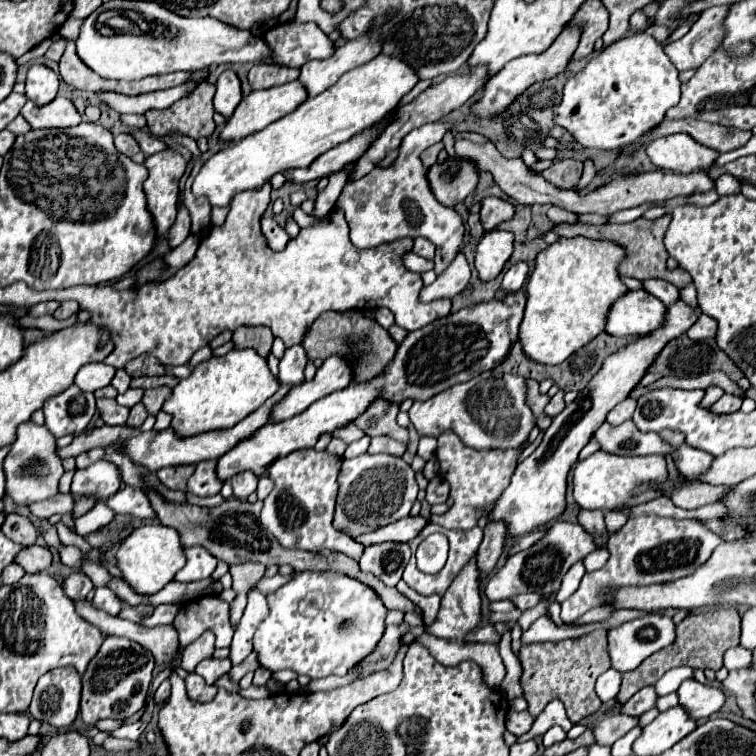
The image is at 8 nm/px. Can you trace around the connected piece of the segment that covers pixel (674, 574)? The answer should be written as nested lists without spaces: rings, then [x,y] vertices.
[[[638,516],[634,520],[628,520],[626,526],[618,534],[612,534],[608,540],[610,558],[606,566],[596,572],[584,574],[578,590],[562,602],[562,622],[574,622],[590,608],[602,606],[602,586],[650,586],[692,574],[712,556],[714,548],[720,542],[722,540],[706,530],[698,520],[670,520],[662,516]]]

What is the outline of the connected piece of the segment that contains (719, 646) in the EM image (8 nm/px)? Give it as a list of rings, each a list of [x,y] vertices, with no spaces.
[[[712,608],[704,614],[690,614],[686,616],[678,626],[678,636],[674,640],[674,644],[670,648],[664,648],[662,652],[656,652],[654,656],[650,656],[650,660],[646,660],[646,664],[642,664],[640,668],[636,668],[634,672],[626,672],[622,674],[622,688],[616,696],[618,704],[628,702],[638,690],[656,684],[656,680],[668,672],[670,668],[678,668],[678,666],[690,666],[690,668],[700,668],[700,670],[720,670],[722,668],[722,656],[728,648],[738,646],[740,642],[740,614],[736,608]]]

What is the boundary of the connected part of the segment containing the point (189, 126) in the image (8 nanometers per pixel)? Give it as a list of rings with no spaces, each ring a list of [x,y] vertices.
[[[204,82],[190,96],[180,98],[166,110],[148,110],[144,116],[148,120],[148,130],[156,138],[166,138],[172,132],[186,134],[194,140],[200,136],[210,136],[216,128],[212,116],[214,86]]]

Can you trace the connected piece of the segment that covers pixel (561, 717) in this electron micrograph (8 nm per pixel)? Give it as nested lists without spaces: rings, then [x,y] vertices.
[[[560,700],[548,702],[548,706],[546,706],[546,708],[542,710],[542,714],[536,718],[536,722],[534,722],[534,726],[532,726],[532,732],[520,736],[517,743],[532,740],[532,738],[536,738],[536,736],[542,736],[548,728],[552,728],[552,726],[556,726],[556,724],[562,726],[566,732],[572,728],[572,722],[568,720],[566,710],[564,710],[564,704],[562,704]]]

